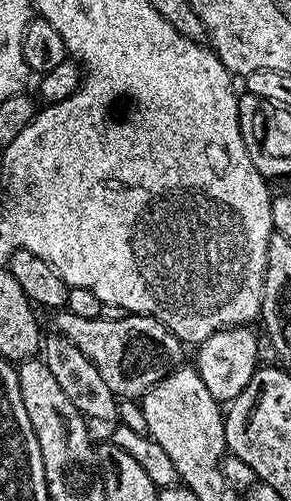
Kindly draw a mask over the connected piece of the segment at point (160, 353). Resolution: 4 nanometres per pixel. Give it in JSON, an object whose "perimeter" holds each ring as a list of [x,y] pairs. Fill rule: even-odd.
{"perimeter":[[[64,309],[58,310],[56,315],[56,330],[87,356],[95,369],[99,369],[99,377],[107,381],[107,389],[111,389],[121,399],[143,396],[149,387],[155,386],[174,366],[173,358],[183,350],[181,340],[176,339],[160,321],[149,315],[129,314],[122,319],[88,319],[75,317]]]}

